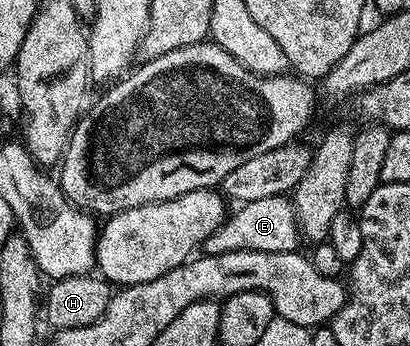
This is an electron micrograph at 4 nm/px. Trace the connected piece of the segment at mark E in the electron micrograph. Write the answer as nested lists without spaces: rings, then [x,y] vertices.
[[[286,195],[270,196],[269,198],[257,198],[257,202],[236,207],[223,221],[221,227],[202,244],[201,248],[206,255],[225,254],[233,250],[265,250],[266,252],[293,252],[300,247],[299,223],[295,217],[295,205]]]

